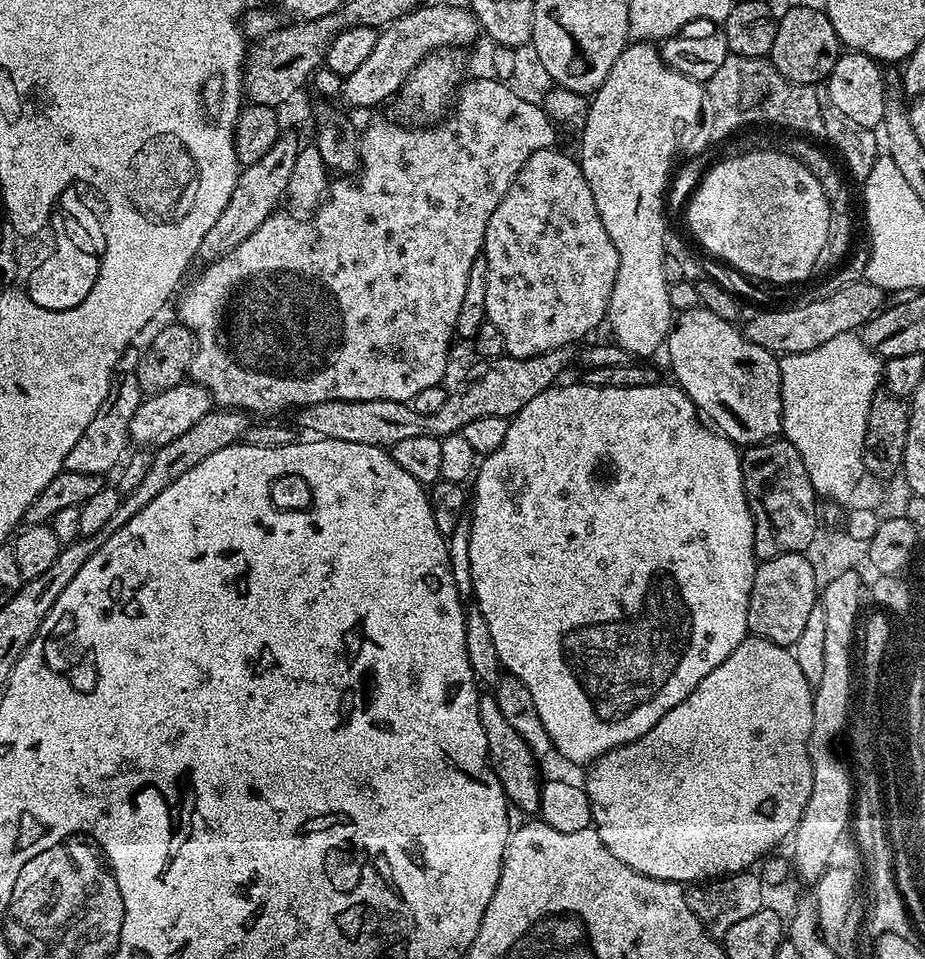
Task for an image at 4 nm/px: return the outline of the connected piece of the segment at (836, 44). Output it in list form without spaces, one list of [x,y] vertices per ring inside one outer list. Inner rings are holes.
[[[819,7],[792,8],[776,22],[776,37],[770,53],[772,65],[790,82],[819,85],[827,81],[834,62],[838,62],[842,45],[830,18]]]

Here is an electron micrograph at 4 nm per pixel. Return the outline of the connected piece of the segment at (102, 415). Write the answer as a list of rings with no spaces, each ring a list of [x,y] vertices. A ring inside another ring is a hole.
[[[133,346],[122,354],[118,372],[119,375],[128,377],[121,384],[119,381],[115,385],[114,390],[109,392],[106,402],[102,402],[98,414],[94,414],[94,422],[90,422],[90,426],[86,426],[86,430],[82,430],[82,438],[78,438],[78,442],[74,442],[70,454],[66,454],[64,471],[103,477],[104,472],[110,471],[112,467],[115,469],[125,459],[130,448],[130,418],[134,418],[134,412],[138,410],[142,399],[142,393],[135,378],[136,364],[140,361],[140,353],[141,349]]]

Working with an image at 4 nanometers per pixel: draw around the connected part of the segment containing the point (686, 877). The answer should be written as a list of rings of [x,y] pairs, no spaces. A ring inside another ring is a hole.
[[[749,635],[722,662],[722,666],[714,666],[698,686],[674,710],[665,714],[646,735],[634,742],[624,744],[620,748],[602,754],[592,761],[588,772],[586,791],[592,807],[592,823],[597,834],[602,838],[606,850],[614,854],[614,858],[622,858],[626,866],[659,880],[677,882],[703,882],[719,878],[734,872],[751,869],[757,862],[763,861],[780,843],[793,835],[802,818],[802,810],[806,810],[806,802],[810,802],[810,786],[812,785],[812,767],[808,757],[810,742],[810,726],[812,725],[812,693],[813,685],[808,683],[806,674],[798,662],[794,662],[791,651],[785,645],[763,640],[761,636]]]

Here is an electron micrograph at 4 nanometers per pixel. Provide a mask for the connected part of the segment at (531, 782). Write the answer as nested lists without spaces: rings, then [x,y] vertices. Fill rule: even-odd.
[[[481,695],[478,702],[478,710],[482,718],[482,730],[486,730],[486,742],[488,743],[488,762],[493,772],[495,772],[498,782],[502,786],[504,796],[508,799],[509,805],[520,812],[540,811],[540,785],[542,775],[536,769],[538,758],[522,742],[522,737],[511,728],[510,722],[502,715],[502,710],[498,710],[498,702],[495,695]]]

